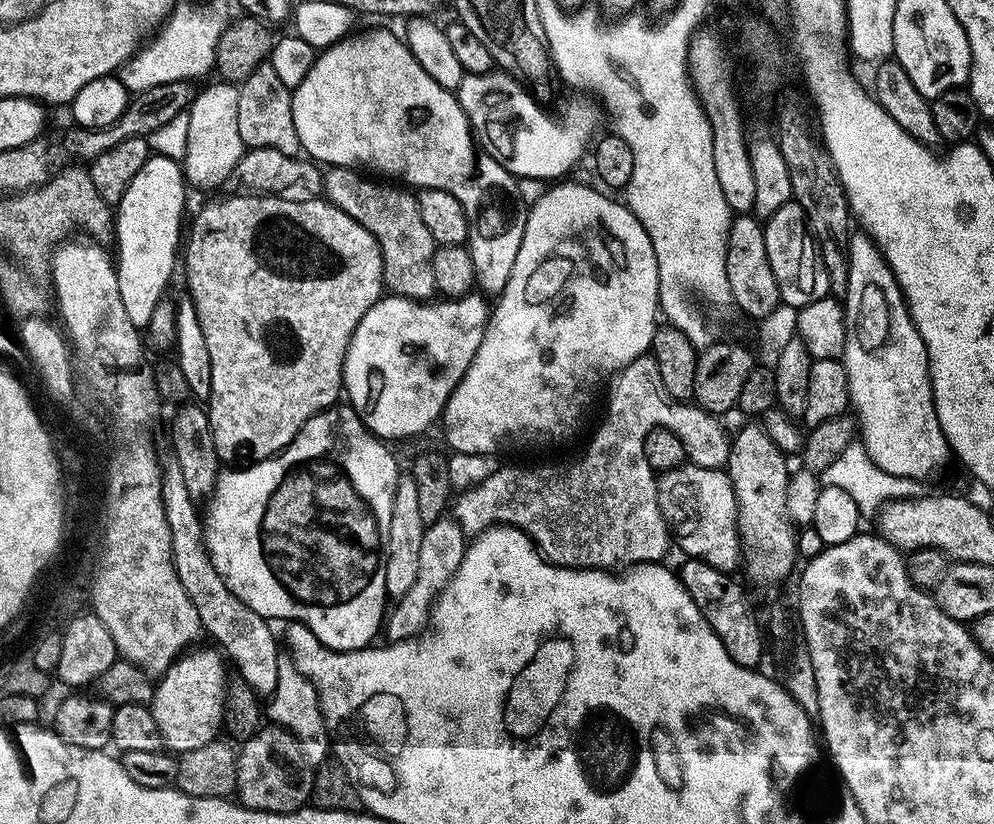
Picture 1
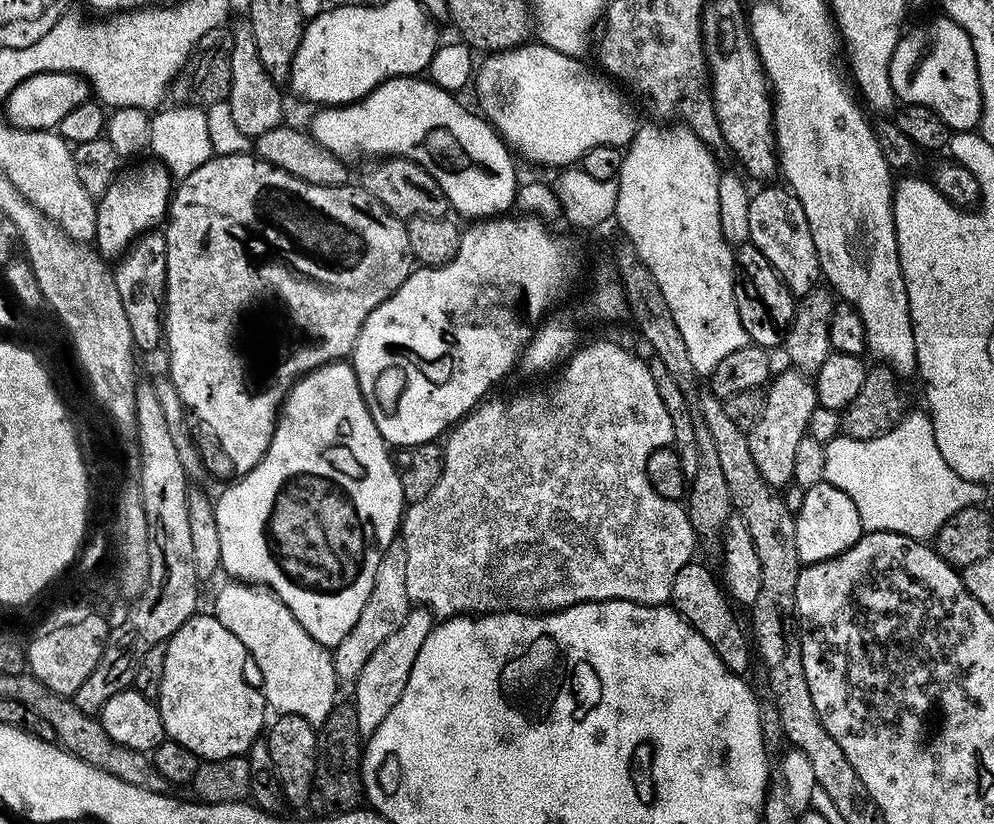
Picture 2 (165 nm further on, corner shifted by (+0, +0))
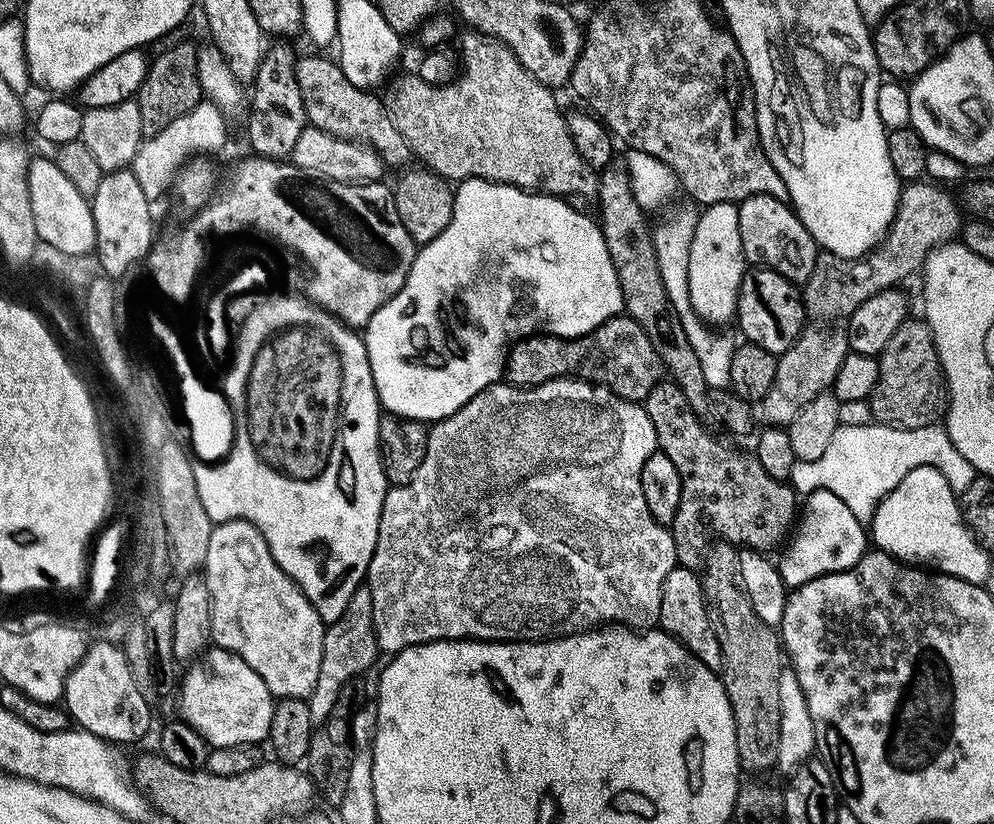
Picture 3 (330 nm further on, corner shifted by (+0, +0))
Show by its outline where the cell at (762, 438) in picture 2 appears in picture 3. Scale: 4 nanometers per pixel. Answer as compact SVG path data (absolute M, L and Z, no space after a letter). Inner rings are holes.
M816 322L805 327L799 338L777 359L774 386L770 386L770 394L766 394L766 398L758 404L763 423L768 426L791 424L806 402L831 389L838 366L842 366L842 358L846 358L849 350L848 334L843 327L828 322Z

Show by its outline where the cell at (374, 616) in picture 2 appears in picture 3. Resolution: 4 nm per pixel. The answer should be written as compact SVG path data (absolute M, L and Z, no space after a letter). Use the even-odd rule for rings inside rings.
M366 586L358 587L350 598L342 618L331 621L324 629L322 642L322 666L318 670L318 682L308 697L310 716L313 725L319 726L328 720L341 692L349 687L355 676L360 676L372 663L381 650L376 644L376 629L372 626L372 599Z

